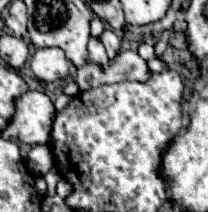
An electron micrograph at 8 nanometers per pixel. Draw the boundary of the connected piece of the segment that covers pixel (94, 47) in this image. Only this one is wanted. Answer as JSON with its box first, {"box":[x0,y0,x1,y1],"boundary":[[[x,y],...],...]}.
{"box":[89,38,109,68],"boundary":[[[91,38],[91,40],[89,40],[89,60],[91,60],[93,64],[97,64],[99,68],[105,68],[107,62],[109,62],[107,52],[105,52],[105,46],[103,46],[101,40],[97,40],[97,38]]]}

